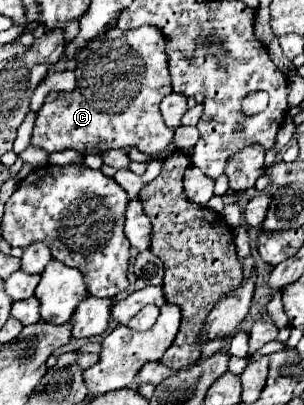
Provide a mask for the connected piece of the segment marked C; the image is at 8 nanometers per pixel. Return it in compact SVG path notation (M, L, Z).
M142 25L138 29L120 31L118 27L108 31L106 35L90 41L84 49L76 55L76 79L78 87L72 93L56 93L52 91L42 109L38 111L34 133L32 133L32 145L46 149L48 153L74 149L80 153L96 153L102 155L110 149L122 149L128 151L130 147L140 149L148 155L158 155L166 149L166 145L172 141L174 131L166 127L162 115L160 115L160 101L172 93L170 87L170 73L168 73L168 59L166 59L166 37L158 27Z

